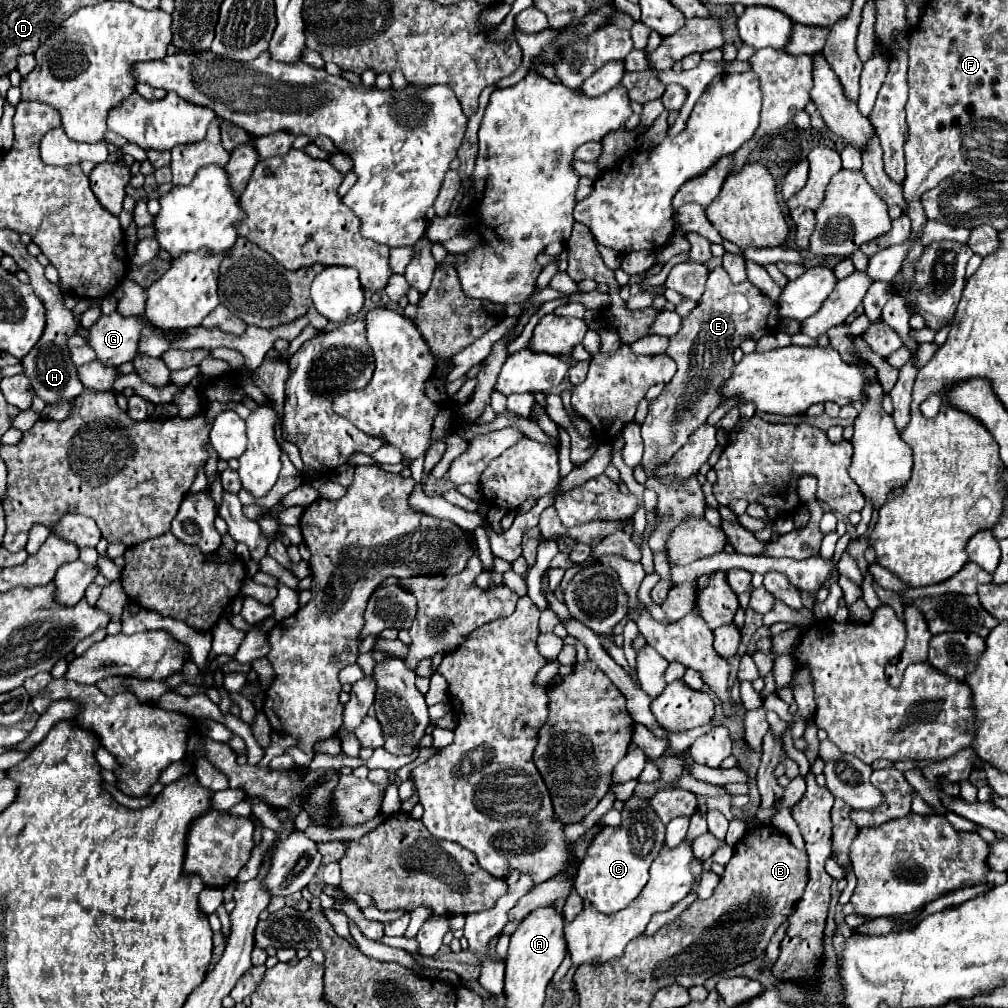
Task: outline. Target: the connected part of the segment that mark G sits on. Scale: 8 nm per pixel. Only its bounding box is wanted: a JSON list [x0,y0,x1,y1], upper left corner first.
[88,312,144,366]

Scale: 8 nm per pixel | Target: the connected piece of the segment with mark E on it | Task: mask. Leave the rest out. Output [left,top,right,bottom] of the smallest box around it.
[642,266,776,550]

